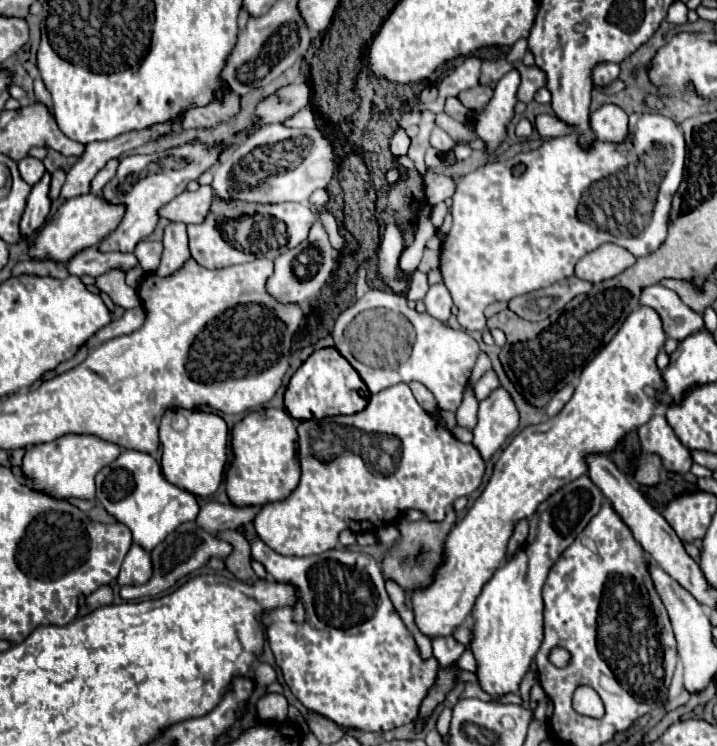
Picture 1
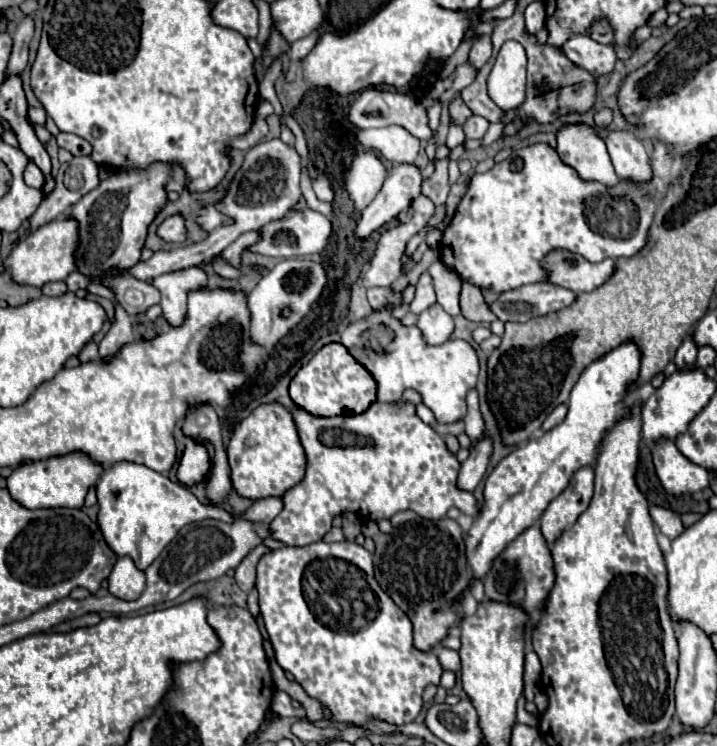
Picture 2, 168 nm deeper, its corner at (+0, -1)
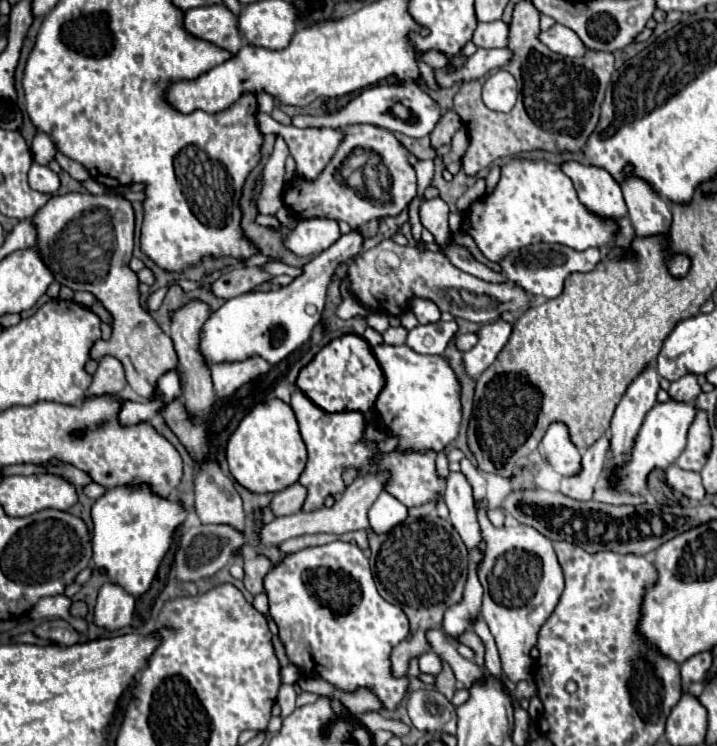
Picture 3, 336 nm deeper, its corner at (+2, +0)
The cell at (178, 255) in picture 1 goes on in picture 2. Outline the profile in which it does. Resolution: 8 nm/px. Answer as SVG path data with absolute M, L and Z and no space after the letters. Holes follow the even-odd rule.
M188 266L182 270L160 274L152 280L152 284L162 294L162 314L172 324L182 324L184 312L186 312L186 294L194 288L206 286L206 272L200 266Z

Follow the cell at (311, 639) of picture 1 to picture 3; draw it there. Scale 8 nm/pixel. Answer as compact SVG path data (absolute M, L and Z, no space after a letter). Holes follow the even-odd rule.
M334 541L290 553L264 577L264 587L290 663L342 691L370 687L386 709L400 705L408 683L392 677L388 655L408 635L408 617L380 597L370 563L354 543Z

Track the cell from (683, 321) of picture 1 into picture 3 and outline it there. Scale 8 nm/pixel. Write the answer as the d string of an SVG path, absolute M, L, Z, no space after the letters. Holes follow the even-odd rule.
M684 375L682 379L678 379L670 385L668 395L674 401L690 401L692 403L700 395L700 385L694 375Z

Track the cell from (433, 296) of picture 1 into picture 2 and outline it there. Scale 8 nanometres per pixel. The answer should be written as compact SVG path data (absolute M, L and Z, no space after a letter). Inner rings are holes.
M432 304L420 314L418 328L422 330L424 338L430 344L440 344L450 338L454 330L454 322L452 322L452 316L440 304Z

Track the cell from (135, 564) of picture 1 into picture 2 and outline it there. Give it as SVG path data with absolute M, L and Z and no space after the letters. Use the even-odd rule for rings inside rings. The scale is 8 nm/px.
M124 556L124 558L118 558L118 562L114 564L114 570L112 570L108 582L110 582L110 586L108 586L110 594L114 594L118 598L134 600L142 594L142 590L146 586L146 576L140 568L136 568L132 558Z

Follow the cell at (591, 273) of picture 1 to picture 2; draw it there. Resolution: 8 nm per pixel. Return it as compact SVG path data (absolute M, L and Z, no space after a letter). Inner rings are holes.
M566 250L550 252L542 262L550 270L552 284L570 288L574 292L590 292L602 286L616 272L616 260L606 258L594 264Z

